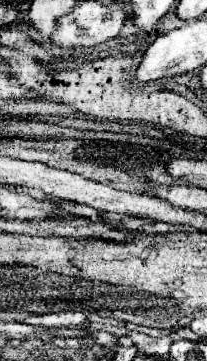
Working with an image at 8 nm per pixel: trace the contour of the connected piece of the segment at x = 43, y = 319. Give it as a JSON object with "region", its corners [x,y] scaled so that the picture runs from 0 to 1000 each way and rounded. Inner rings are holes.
{"region":[[[290,861],[290,867],[222,867],[184,873],[174,889],[135,884],[155,900],[203,900],[203,906],[377,906],[415,889],[406,867],[386,861]]]}

